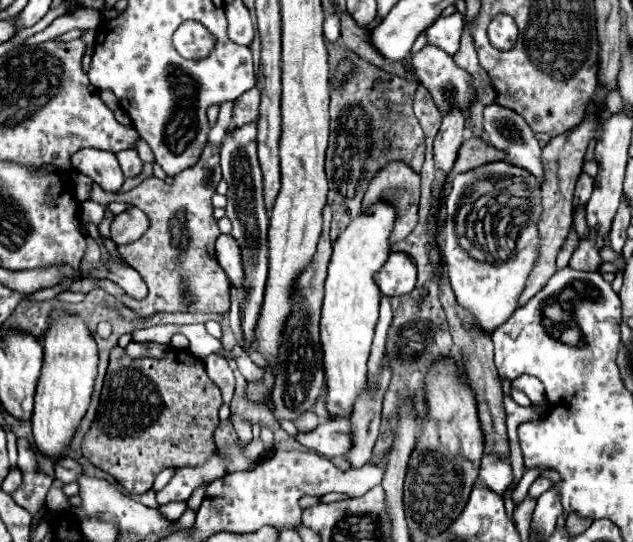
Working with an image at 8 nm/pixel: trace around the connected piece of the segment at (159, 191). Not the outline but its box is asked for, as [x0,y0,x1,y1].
[69,146,229,318]

